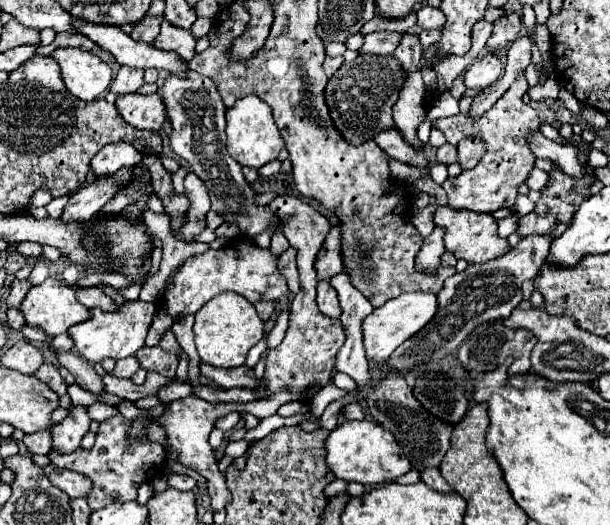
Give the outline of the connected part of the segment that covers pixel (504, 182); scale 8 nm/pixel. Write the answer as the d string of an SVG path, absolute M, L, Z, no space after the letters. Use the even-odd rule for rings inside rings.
M526 75L518 77L514 85L494 103L490 111L486 111L478 121L472 121L466 115L454 115L446 119L436 119L434 127L438 127L448 143L458 143L468 135L480 135L486 143L486 155L482 161L468 171L462 171L458 177L450 177L442 183L442 189L448 195L448 205L452 209L470 209L478 213L492 213L502 207L512 207L518 195L518 185L526 181L528 173L534 169L534 155L528 149L528 135L532 129L538 129L538 113L522 101L528 91Z

